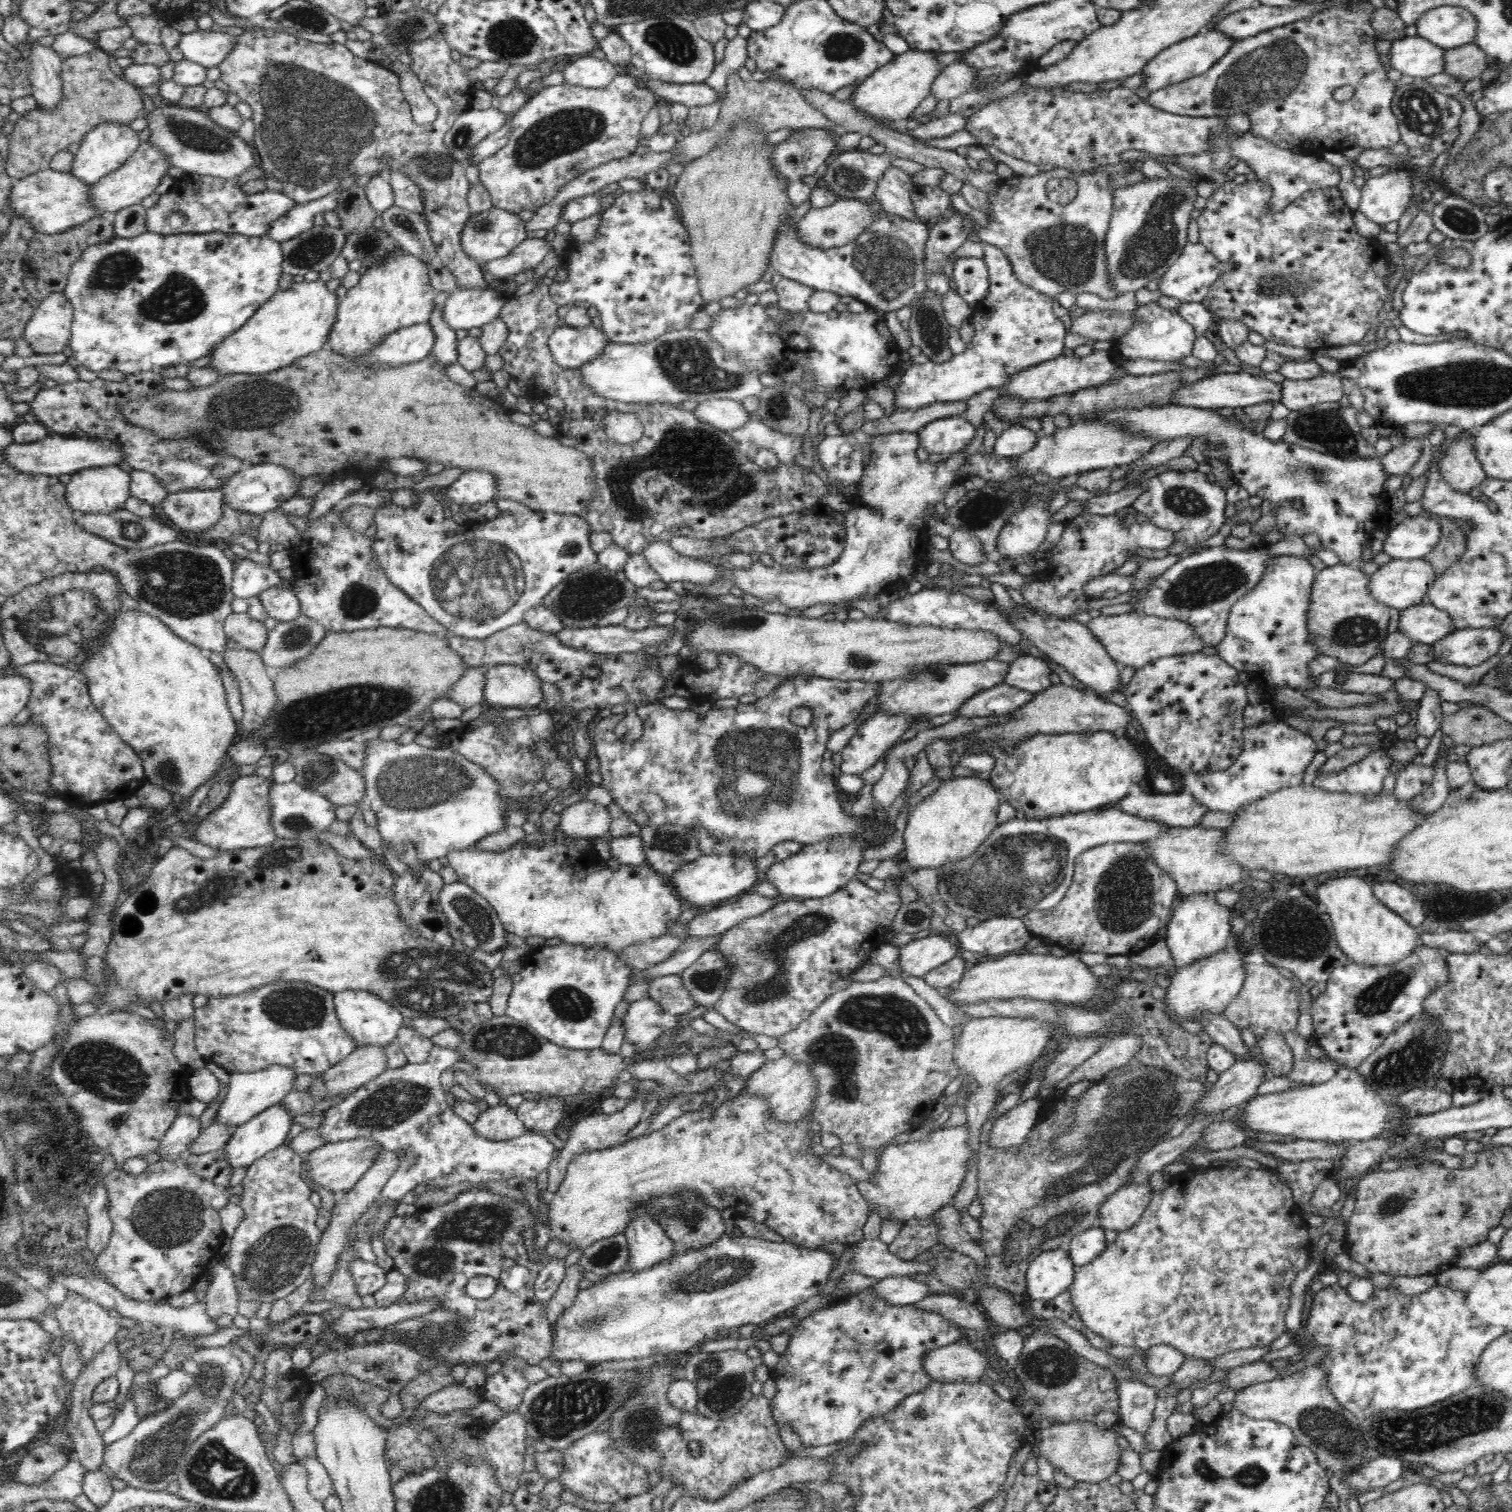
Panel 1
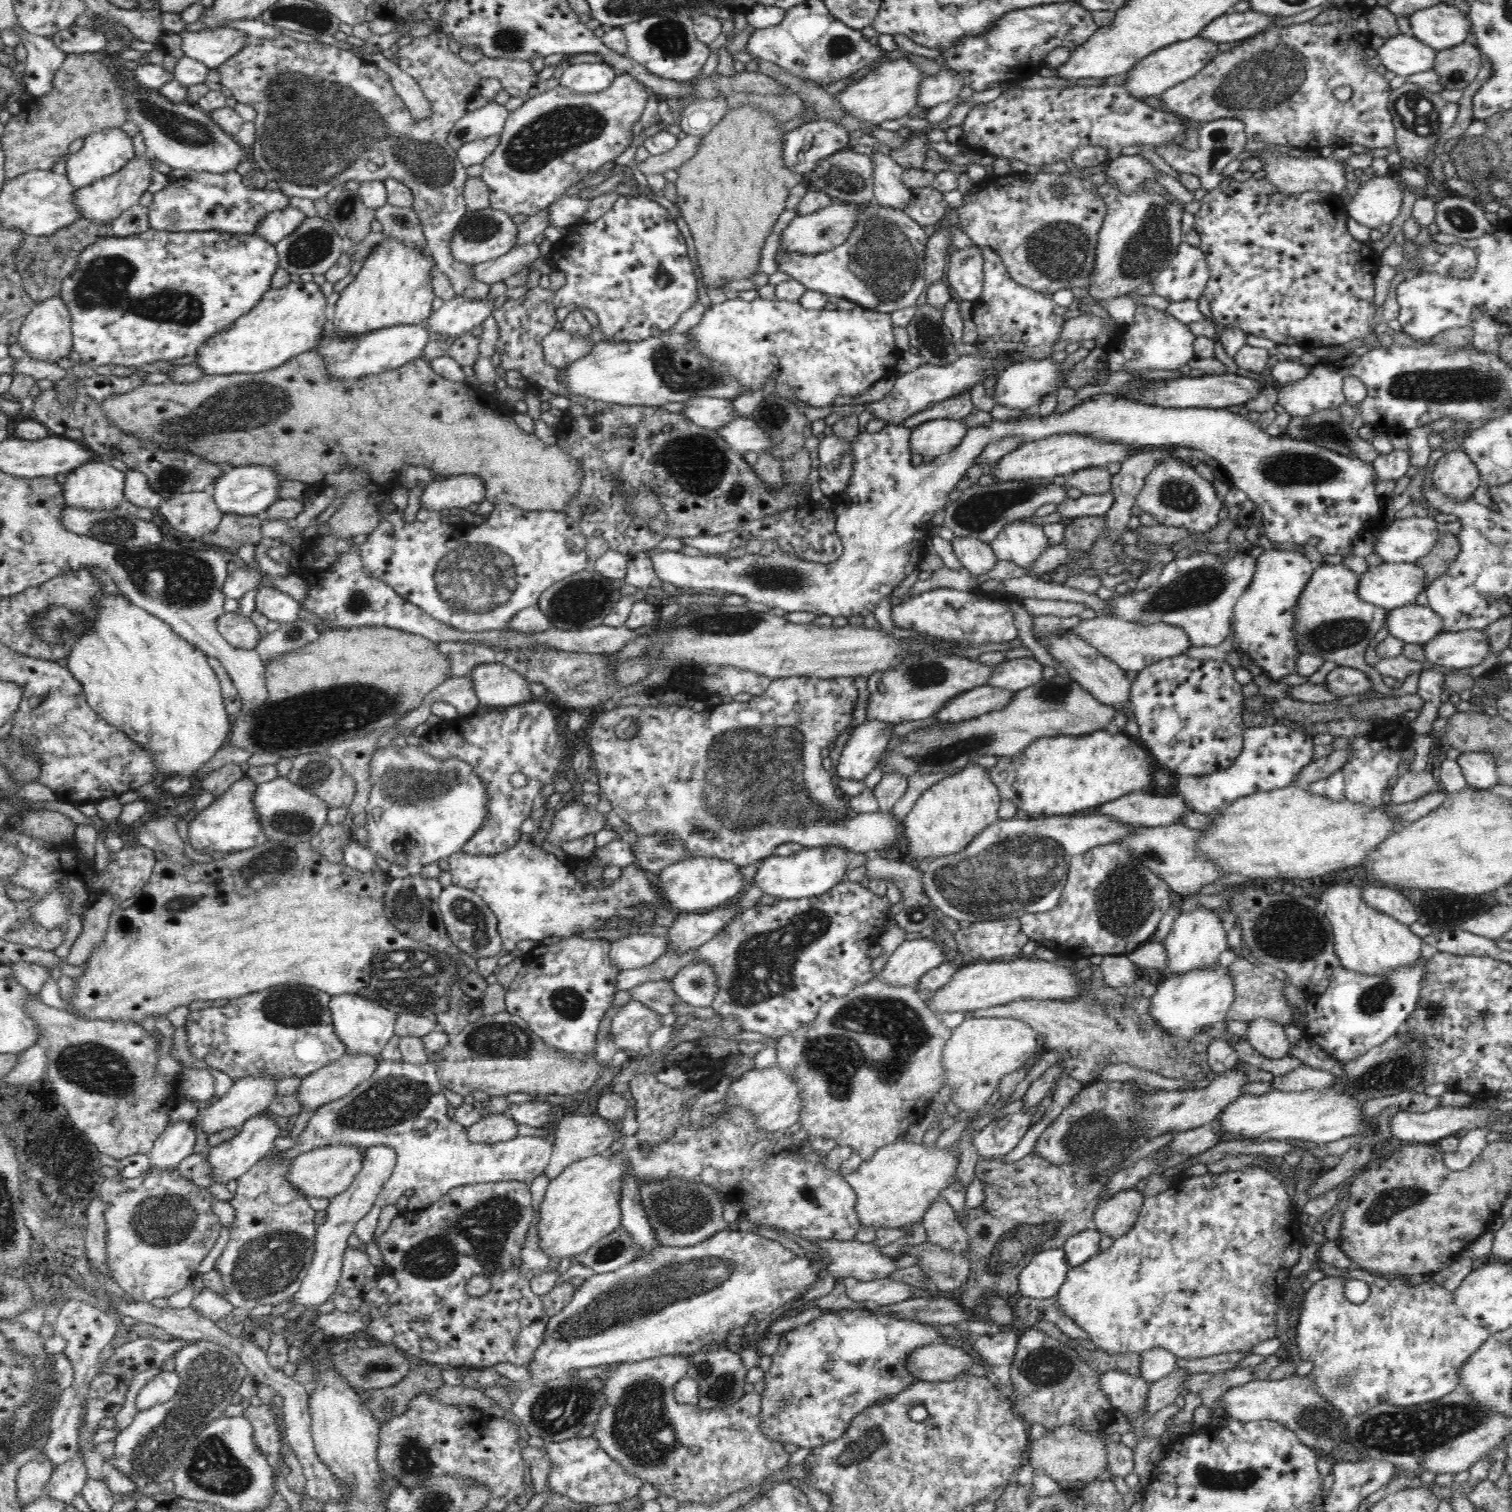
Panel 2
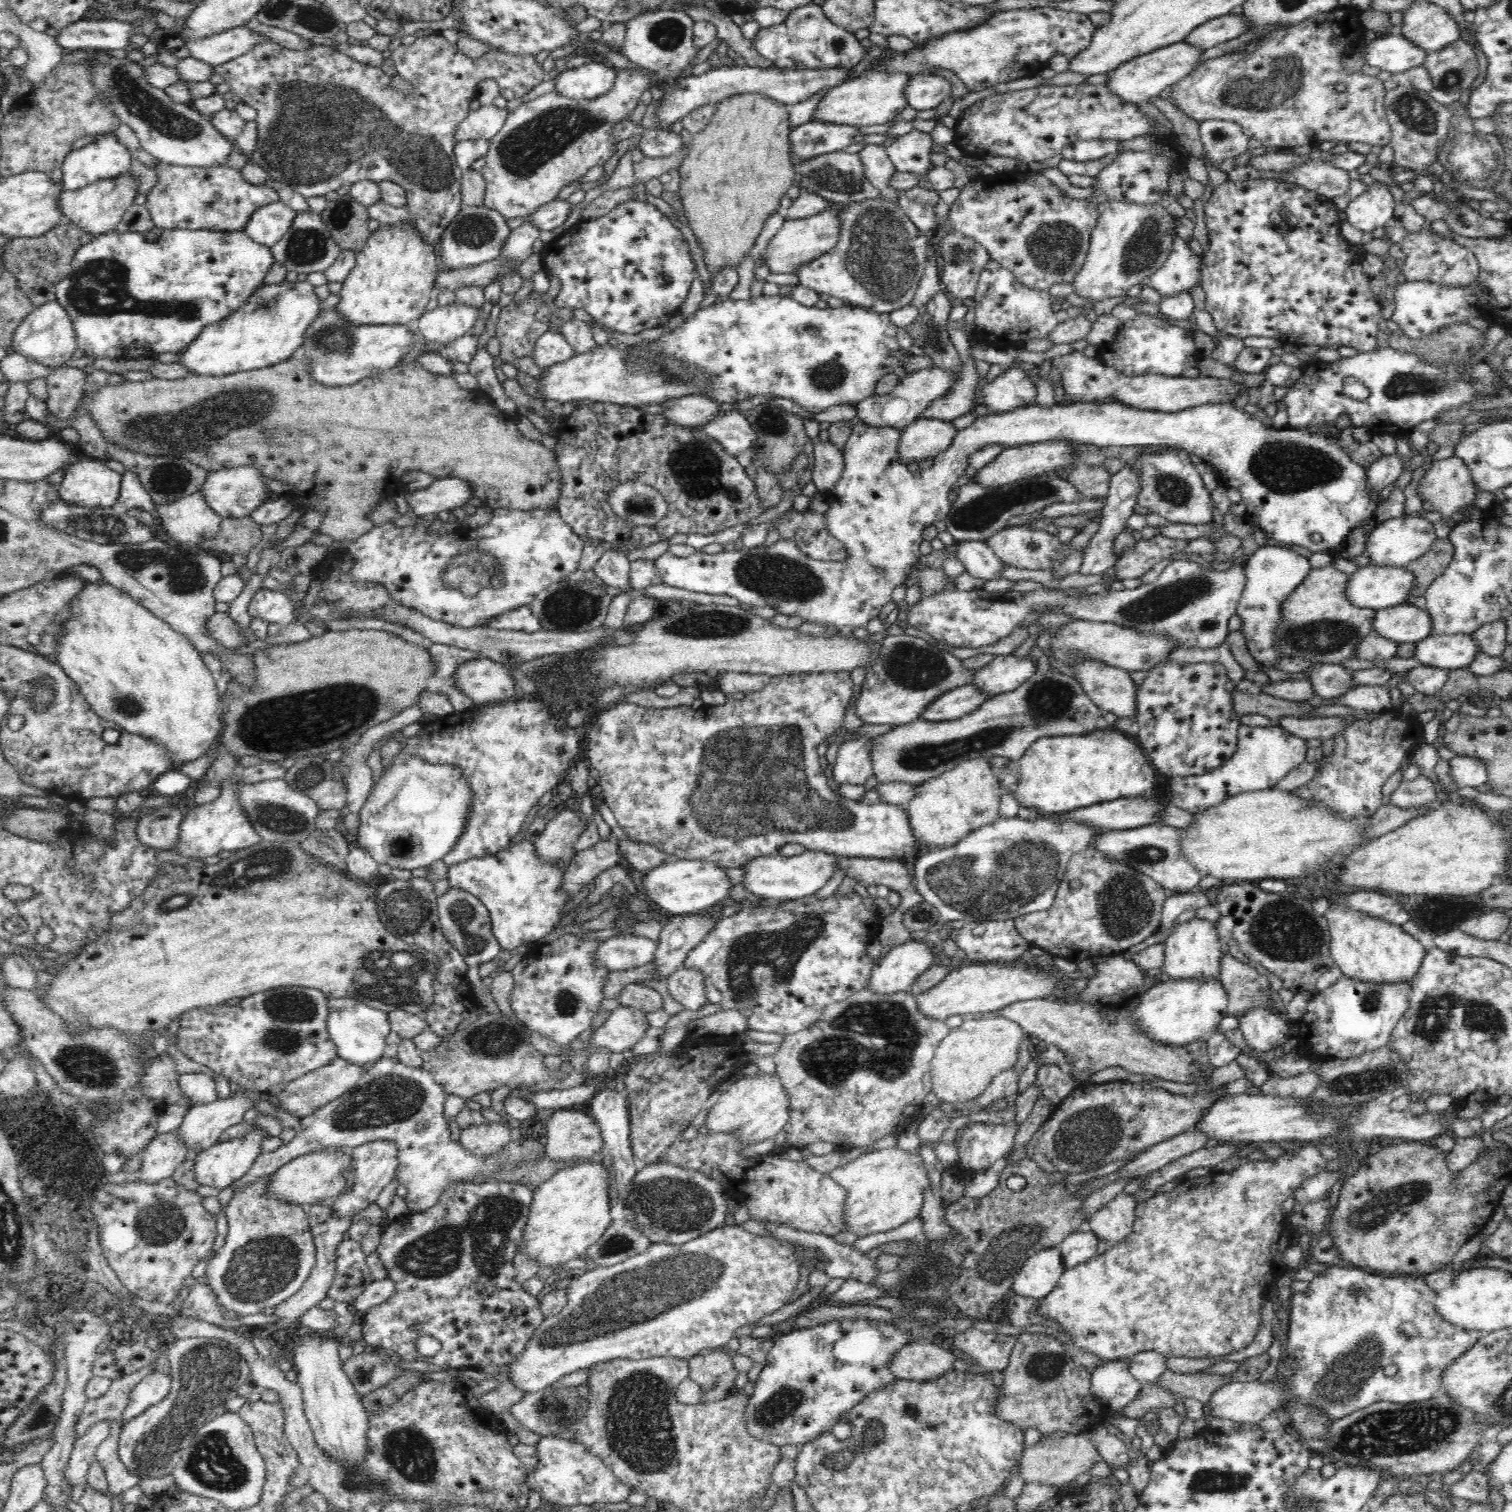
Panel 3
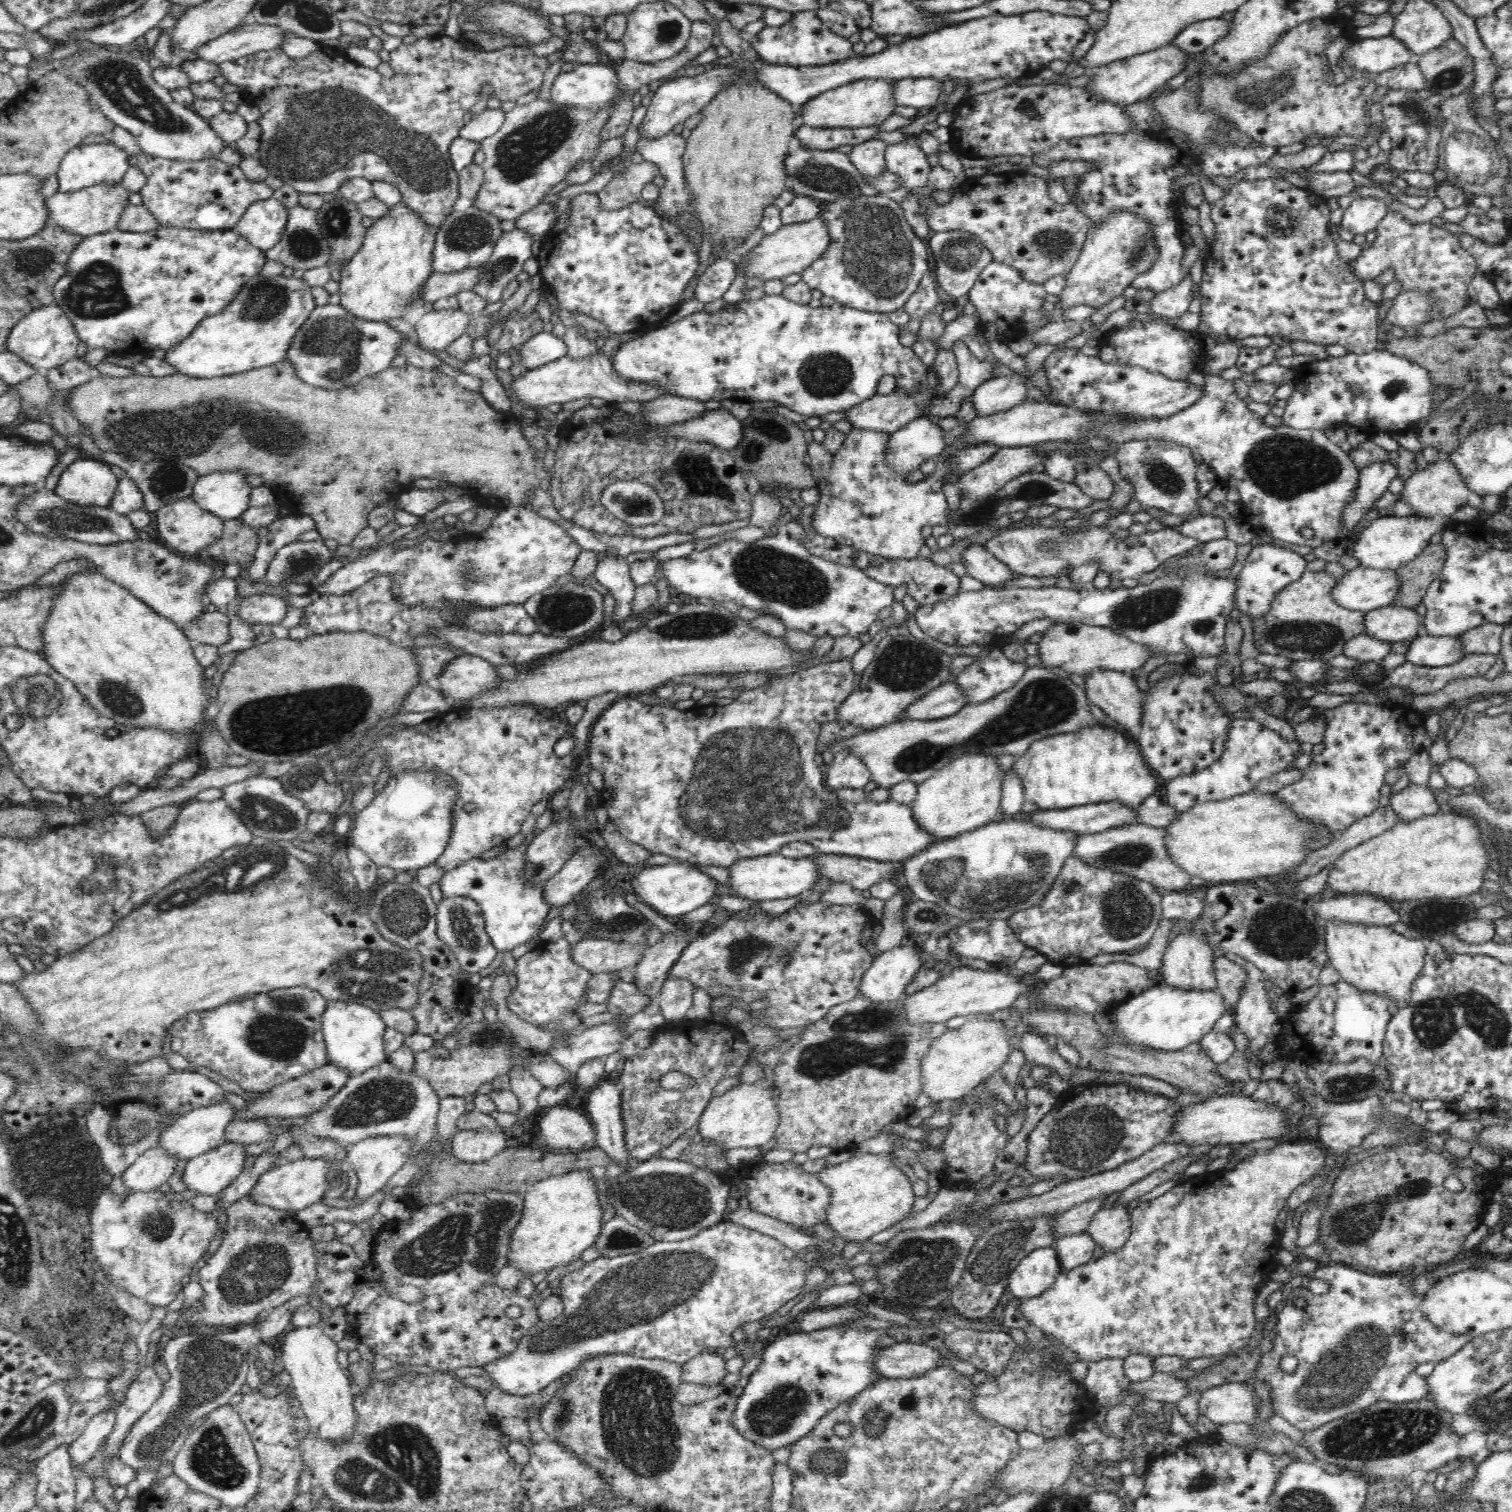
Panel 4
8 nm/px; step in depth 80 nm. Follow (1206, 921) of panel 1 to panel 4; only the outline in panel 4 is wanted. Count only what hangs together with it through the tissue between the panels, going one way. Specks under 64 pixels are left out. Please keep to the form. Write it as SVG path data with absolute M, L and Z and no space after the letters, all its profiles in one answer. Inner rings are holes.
M1184 929L1168 946L1163 957L1162 982L1172 988L1188 988L1204 992L1204 990L1216 990L1217 978L1214 972L1214 959L1219 955L1212 945L1204 939L1201 932L1186 931Z

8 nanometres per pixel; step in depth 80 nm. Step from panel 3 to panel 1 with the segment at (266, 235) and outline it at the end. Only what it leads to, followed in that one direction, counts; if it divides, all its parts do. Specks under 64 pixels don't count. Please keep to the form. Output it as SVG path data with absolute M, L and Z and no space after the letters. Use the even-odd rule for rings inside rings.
M336 189L318 200L308 201L308 204L296 205L288 209L284 216L279 216L270 223L267 235L281 243L309 231L314 226L315 214L335 210L341 192Z

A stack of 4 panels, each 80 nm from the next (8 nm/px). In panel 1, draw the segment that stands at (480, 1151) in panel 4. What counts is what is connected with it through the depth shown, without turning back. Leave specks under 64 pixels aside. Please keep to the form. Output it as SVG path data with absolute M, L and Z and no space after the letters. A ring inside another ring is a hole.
M504 1101L494 1107L487 1107L481 1111L480 1116L471 1124L475 1133L486 1140L512 1140L526 1133L525 1124L517 1117L516 1111L506 1105Z

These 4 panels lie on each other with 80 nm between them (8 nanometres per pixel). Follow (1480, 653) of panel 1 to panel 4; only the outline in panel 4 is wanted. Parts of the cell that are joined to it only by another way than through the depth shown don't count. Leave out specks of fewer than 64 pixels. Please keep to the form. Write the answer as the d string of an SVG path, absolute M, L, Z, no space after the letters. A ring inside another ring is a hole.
M1420 634L1411 641L1406 660L1416 666L1441 667L1454 664L1465 655L1456 636Z

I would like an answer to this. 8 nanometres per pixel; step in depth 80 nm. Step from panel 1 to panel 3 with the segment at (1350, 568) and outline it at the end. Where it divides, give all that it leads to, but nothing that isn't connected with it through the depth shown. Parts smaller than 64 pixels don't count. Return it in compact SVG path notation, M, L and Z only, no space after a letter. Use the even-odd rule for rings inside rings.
M1332 565L1312 569L1308 576L1282 602L1281 621L1275 628L1276 640L1273 642L1283 656L1299 656L1312 662L1341 664L1342 660L1355 656L1357 644L1373 633L1373 620L1376 610L1360 608L1350 603L1345 596L1345 588L1350 574L1340 572Z

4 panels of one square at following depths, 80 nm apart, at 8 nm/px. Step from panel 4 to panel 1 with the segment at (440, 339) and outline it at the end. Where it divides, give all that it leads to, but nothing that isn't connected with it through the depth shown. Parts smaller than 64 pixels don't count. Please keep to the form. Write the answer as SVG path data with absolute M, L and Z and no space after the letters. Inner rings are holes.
M498 278L504 284L503 291L488 288L456 288L447 298L443 307L444 322L450 324L454 331L481 328L484 324L496 320L498 313L508 300L514 298L514 291L520 285L509 278Z

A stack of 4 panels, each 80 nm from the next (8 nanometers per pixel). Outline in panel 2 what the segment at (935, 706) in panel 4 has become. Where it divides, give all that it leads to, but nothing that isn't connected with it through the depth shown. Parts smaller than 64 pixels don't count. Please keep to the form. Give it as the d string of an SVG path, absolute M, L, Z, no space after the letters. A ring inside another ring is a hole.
M988 684L974 687L966 692L956 695L934 714L940 722L959 722L982 716L986 712L1000 709L1007 705L1015 691L1002 690Z

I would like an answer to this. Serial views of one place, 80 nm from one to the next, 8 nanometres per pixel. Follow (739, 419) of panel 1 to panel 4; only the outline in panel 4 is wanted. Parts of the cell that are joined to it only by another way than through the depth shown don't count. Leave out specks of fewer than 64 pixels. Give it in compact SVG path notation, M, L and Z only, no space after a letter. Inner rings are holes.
M666 394L666 396L658 396L652 402L644 402L641 404L642 412L639 416L647 420L649 424L656 424L660 427L671 425L694 418L708 412L705 403L700 400L683 398Z

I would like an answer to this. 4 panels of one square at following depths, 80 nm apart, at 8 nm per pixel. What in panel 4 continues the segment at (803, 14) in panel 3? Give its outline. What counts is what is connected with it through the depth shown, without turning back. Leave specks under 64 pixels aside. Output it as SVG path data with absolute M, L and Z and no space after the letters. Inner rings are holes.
M815 10L793 13L784 26L764 27L757 35L751 36L750 41L766 63L787 67L820 66L856 55L848 38L838 36L824 26Z

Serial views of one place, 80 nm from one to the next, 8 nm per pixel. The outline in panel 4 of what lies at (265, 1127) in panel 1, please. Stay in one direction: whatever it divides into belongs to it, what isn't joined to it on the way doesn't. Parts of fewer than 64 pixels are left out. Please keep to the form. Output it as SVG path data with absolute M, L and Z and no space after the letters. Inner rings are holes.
M226 1142L200 1156L188 1159L182 1180L188 1190L198 1194L216 1196L244 1171L244 1146L238 1142Z

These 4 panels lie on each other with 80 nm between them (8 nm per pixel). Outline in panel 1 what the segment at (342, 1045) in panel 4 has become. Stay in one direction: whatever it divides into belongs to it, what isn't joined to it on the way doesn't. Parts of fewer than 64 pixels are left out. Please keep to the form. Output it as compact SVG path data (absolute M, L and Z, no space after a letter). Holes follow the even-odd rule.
M344 990L333 994L333 1003L340 1026L359 1046L388 1046L403 1026L404 1016L389 1002L365 990Z

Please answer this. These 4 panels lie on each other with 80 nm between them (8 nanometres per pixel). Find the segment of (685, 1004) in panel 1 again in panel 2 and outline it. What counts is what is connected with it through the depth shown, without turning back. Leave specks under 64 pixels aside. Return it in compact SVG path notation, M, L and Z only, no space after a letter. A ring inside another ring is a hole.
M670 978L639 984L629 989L629 993L632 1001L637 1000L660 1015L672 1012L672 1006L681 1001L672 988Z

